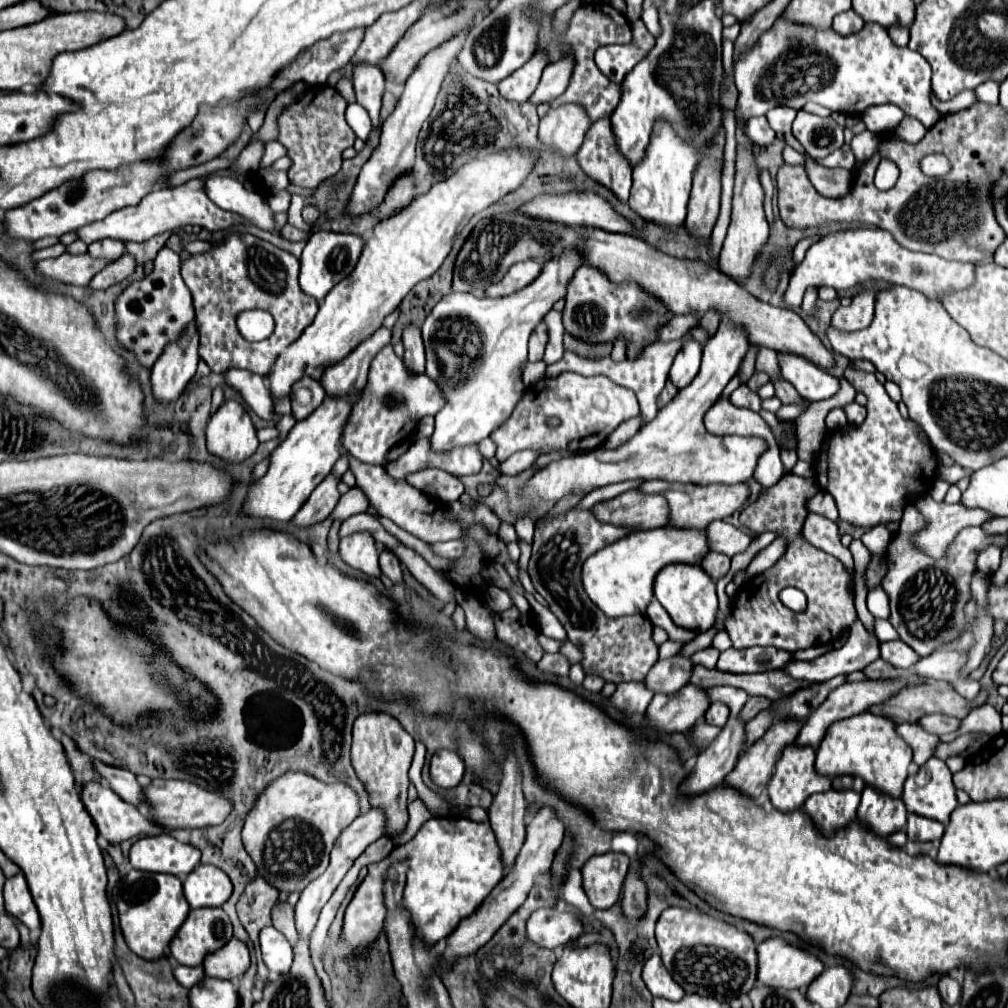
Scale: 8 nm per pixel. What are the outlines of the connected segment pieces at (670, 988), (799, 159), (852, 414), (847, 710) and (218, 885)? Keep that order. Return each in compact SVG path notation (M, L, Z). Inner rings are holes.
M655 953L651 955L645 965L643 965L643 981L647 985L647 989L655 995L655 997L663 997L669 1001L679 1001L685 991L681 991L681 987L677 987L677 983L673 983L673 977L665 971L661 957Z
M789 145L785 147L785 151L783 151L783 157L785 157L785 161L787 161L789 165L805 165L805 161L807 161L807 157L805 157L803 153L799 153L799 151L791 149Z
M855 401L846 405L843 410L845 411L849 423L853 425L860 425L867 415L865 406L861 406Z
M897 677L897 679L863 679L863 681L843 683L841 687L833 689L833 691L827 695L827 699L821 703L821 707L817 707L817 709L809 715L807 723L803 725L803 729L801 729L799 737L797 737L797 743L799 743L799 745L817 747L817 745L821 743L821 739L823 739L823 735L825 735L825 731L827 731L827 727L829 727L831 723L841 721L841 719L845 719L845 717L853 717L853 715L865 713L865 711L869 711L869 707L885 703L887 699L891 699L893 695L897 695L901 689L911 687L911 685L917 685L917 683L911 683L911 681L901 679L901 677Z
M199 865L193 869L185 883L183 891L187 897L187 903L197 907L221 907L233 891L233 885L229 883L229 877L225 871L213 867L213 865Z

